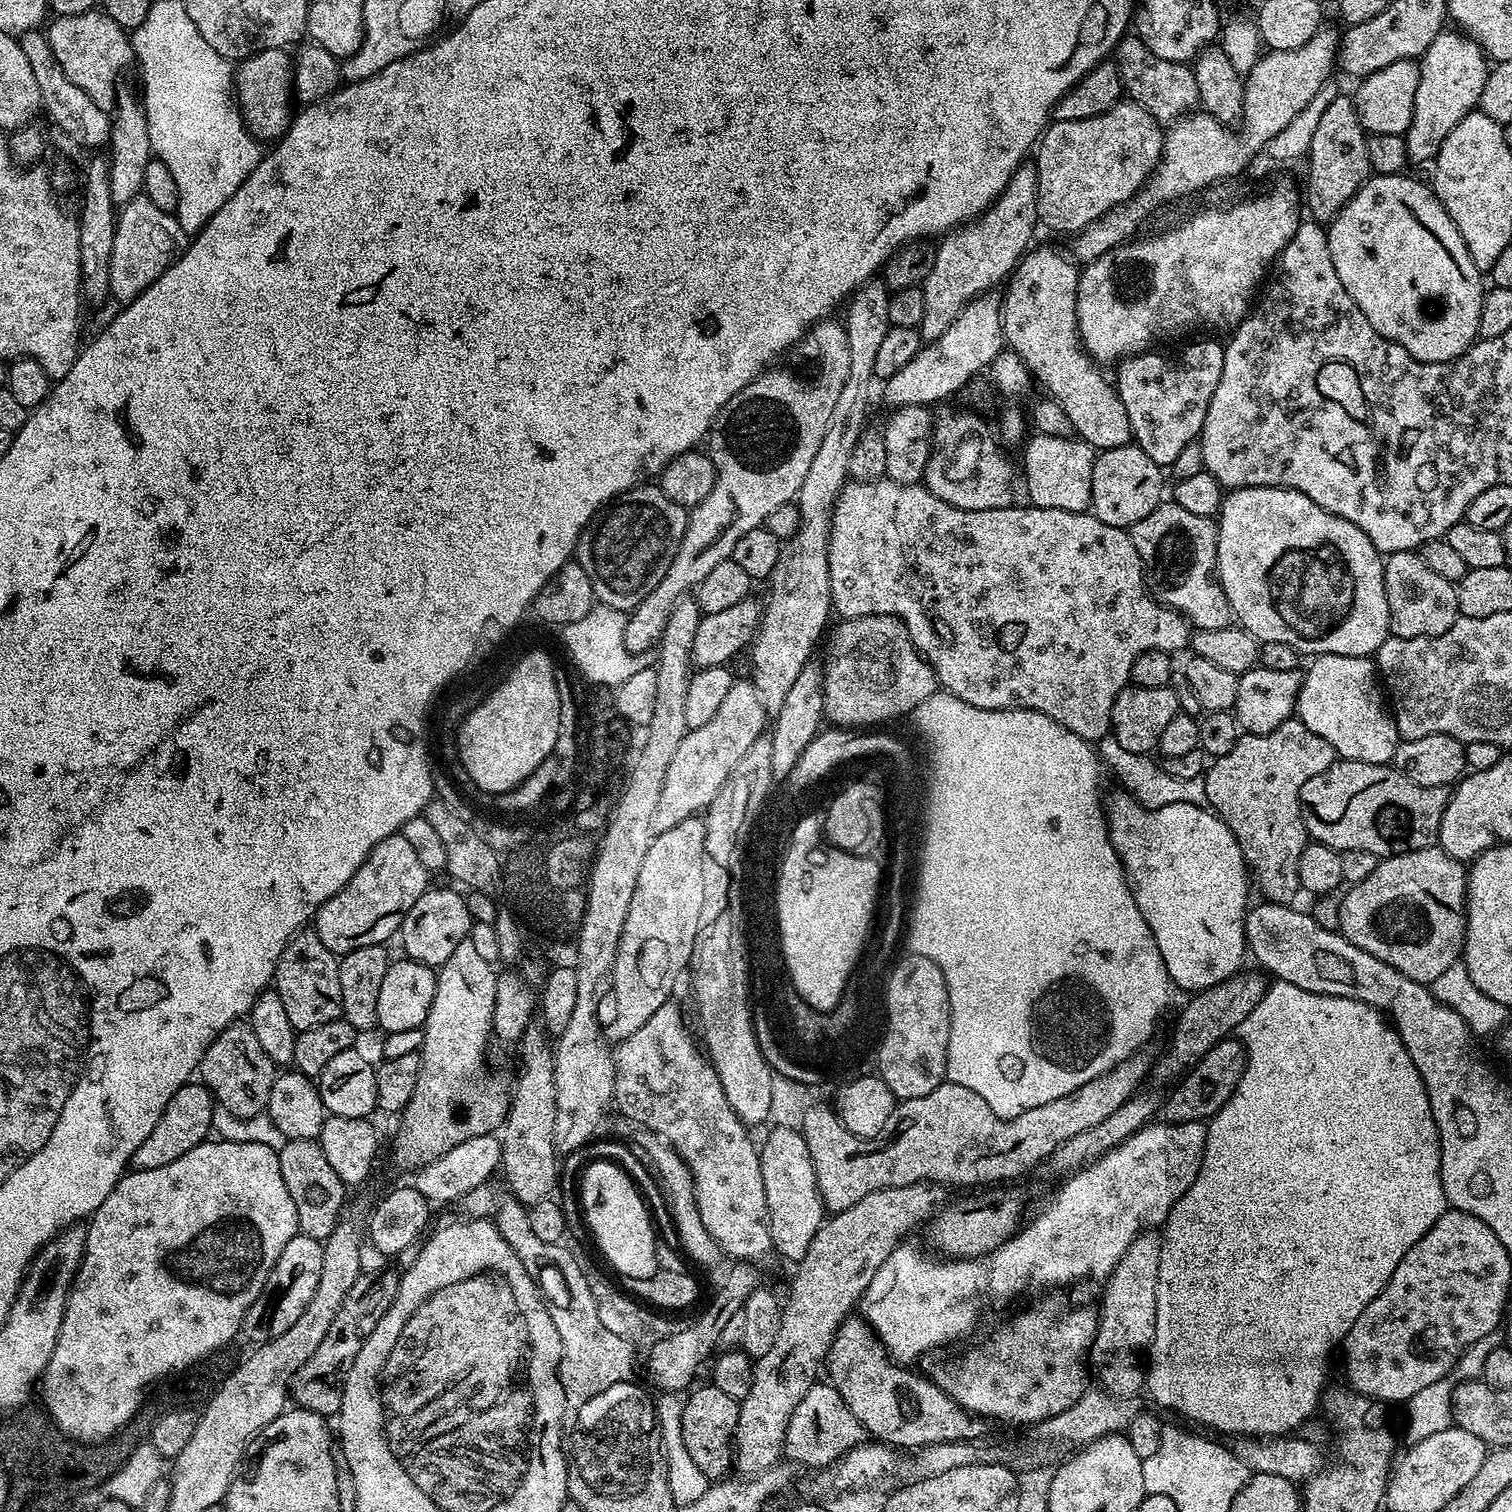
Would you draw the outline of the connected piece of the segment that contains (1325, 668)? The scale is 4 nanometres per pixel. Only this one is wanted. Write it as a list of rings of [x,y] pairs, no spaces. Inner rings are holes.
[[[1331,652],[1315,657],[1311,663],[1308,673],[1303,673],[1303,687],[1296,699],[1299,719],[1310,730],[1323,734],[1326,742],[1334,746],[1337,757],[1371,764],[1389,763],[1401,739],[1378,679],[1375,659]]]

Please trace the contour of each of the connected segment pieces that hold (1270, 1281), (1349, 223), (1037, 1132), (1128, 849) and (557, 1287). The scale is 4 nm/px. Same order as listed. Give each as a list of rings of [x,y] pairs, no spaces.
[[[1276,980],[1269,983],[1268,993],[1264,995],[1262,1002],[1258,1002],[1258,1006],[1254,1006],[1254,1010],[1250,1010],[1248,1017],[1240,1024],[1238,1036],[1244,1047],[1248,1049],[1248,1065],[1242,1074],[1242,1082],[1238,1082],[1234,1094],[1230,1094],[1230,1102],[1226,1102],[1226,1106],[1222,1106],[1222,1110],[1218,1110],[1218,1114],[1207,1121],[1208,1137],[1204,1147],[1204,1161],[1198,1170],[1198,1178],[1194,1178],[1190,1190],[1186,1190],[1186,1194],[1182,1194],[1182,1198],[1178,1198],[1178,1202],[1174,1202],[1174,1206],[1169,1210],[1168,1217],[1162,1225],[1158,1290],[1156,1291],[1156,1329],[1152,1339],[1150,1359],[1146,1364],[1146,1392],[1149,1392],[1164,1407],[1173,1408],[1178,1415],[1185,1416],[1186,1419],[1193,1420],[1196,1424],[1205,1424],[1208,1428],[1217,1428],[1220,1432],[1236,1432],[1232,1434],[1263,1438],[1265,1436],[1287,1436],[1296,1430],[1296,1435],[1300,1440],[1310,1442],[1311,1445],[1319,1448],[1326,1448],[1326,1445],[1331,1440],[1333,1443],[1334,1440],[1331,1425],[1325,1417],[1311,1418],[1321,1407],[1322,1397],[1326,1391],[1323,1360],[1331,1354],[1335,1344],[1337,1347],[1343,1341],[1350,1326],[1354,1326],[1354,1322],[1358,1322],[1358,1314],[1362,1314],[1364,1307],[1386,1286],[1386,1282],[1392,1277],[1394,1270],[1398,1270],[1398,1262],[1402,1262],[1402,1258],[1406,1258],[1406,1250],[1410,1250],[1410,1246],[1414,1246],[1414,1242],[1422,1239],[1426,1230],[1430,1230],[1430,1226],[1434,1226],[1434,1222],[1438,1222],[1440,1215],[1449,1207],[1446,1194],[1442,1190],[1442,1178],[1440,1177],[1440,1139],[1434,1122],[1434,1114],[1430,1110],[1426,1086],[1406,1050],[1406,1046],[1402,1046],[1400,1035],[1397,1034],[1395,1028],[1390,1026],[1380,1009],[1372,1008],[1354,998],[1314,994],[1310,990],[1302,990],[1298,986],[1290,986],[1290,982],[1285,980]]]
[[[1409,174],[1399,176],[1377,176],[1369,175],[1368,181],[1360,185],[1360,188],[1346,202],[1346,206],[1332,219],[1331,224],[1327,225],[1328,245],[1330,246],[1330,259],[1334,261],[1334,270],[1338,273],[1338,279],[1342,286],[1346,286],[1346,294],[1354,298],[1354,306],[1366,314],[1370,326],[1382,334],[1390,342],[1402,346],[1402,350],[1409,352],[1415,360],[1420,360],[1424,364],[1450,364],[1454,358],[1461,356],[1466,349],[1476,343],[1480,331],[1478,330],[1478,318],[1482,318],[1482,302],[1486,291],[1485,277],[1474,266],[1474,258],[1470,258],[1470,250],[1466,250],[1466,242],[1462,242],[1462,234],[1458,234],[1458,226],[1446,214],[1440,199],[1427,183],[1415,180]]]
[[[1144,1054],[1127,1056],[1118,1062],[1109,1072],[1086,1082],[1086,1086],[1078,1086],[1070,1094],[1062,1094],[1062,1098],[1054,1098],[1054,1102],[1046,1102],[1046,1106],[1034,1106],[1020,1116],[1004,1120],[986,1106],[986,1098],[982,1094],[974,1094],[967,1086],[958,1086],[951,1082],[939,1084],[930,1094],[922,1098],[910,1098],[899,1105],[899,1115],[904,1115],[901,1132],[893,1140],[883,1144],[880,1138],[861,1138],[850,1134],[846,1126],[836,1115],[835,1107],[820,1108],[813,1106],[805,1115],[802,1131],[806,1138],[806,1146],[810,1150],[810,1158],[814,1162],[814,1174],[818,1182],[820,1197],[825,1209],[835,1214],[854,1206],[854,1202],[862,1202],[866,1194],[883,1188],[894,1186],[910,1186],[911,1184],[961,1184],[968,1188],[971,1184],[988,1184],[984,1186],[1000,1186],[1005,1182],[1014,1182],[1018,1176],[1024,1175],[1040,1163],[1066,1138],[1074,1138],[1074,1134],[1082,1134],[1082,1130],[1090,1130],[1090,1126],[1098,1126],[1109,1114],[1114,1114],[1122,1102],[1141,1091],[1144,1075],[1150,1072],[1150,1060]]]
[[[1117,790],[1112,797],[1106,800],[1106,815],[1108,817],[1108,833],[1110,842],[1118,854],[1120,864],[1124,868],[1124,875],[1128,878],[1128,889],[1132,891],[1132,897],[1138,907],[1142,918],[1148,923],[1150,934],[1158,946],[1158,954],[1162,954],[1162,962],[1168,971],[1168,979],[1173,985],[1185,988],[1188,994],[1195,994],[1206,990],[1210,986],[1218,986],[1218,982],[1229,980],[1232,976],[1241,971],[1240,963],[1246,960],[1246,945],[1244,942],[1244,914],[1249,907],[1248,884],[1250,888],[1250,869],[1244,862],[1244,855],[1240,849],[1238,838],[1226,826],[1226,822],[1221,820],[1215,812],[1207,807],[1190,805],[1186,802],[1174,802],[1166,809],[1166,814],[1157,814],[1155,811],[1146,809],[1138,803],[1130,792]]]
[[[515,1198],[501,1199],[494,1213],[494,1223],[498,1234],[506,1238],[506,1246],[514,1250],[514,1254],[540,1289],[540,1295],[548,1305],[550,1318],[554,1326],[558,1326],[558,1338],[562,1338],[560,1381],[564,1402],[586,1400],[586,1396],[592,1398],[604,1390],[614,1390],[614,1379],[622,1379],[624,1369],[628,1377],[634,1377],[637,1349],[626,1338],[618,1338],[618,1334],[610,1334],[610,1330],[602,1326],[594,1294],[590,1294],[586,1274],[582,1274],[582,1266],[578,1266],[576,1261],[577,1253],[564,1248],[563,1243],[539,1240],[534,1230],[530,1230],[528,1208]]]

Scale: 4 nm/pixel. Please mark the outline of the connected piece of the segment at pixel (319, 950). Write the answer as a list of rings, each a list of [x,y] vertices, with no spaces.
[[[301,930],[289,940],[286,950],[282,950],[282,958],[276,967],[274,991],[280,996],[286,1008],[290,1024],[297,1033],[310,1030],[314,1026],[326,1026],[326,1022],[334,1022],[343,1017],[342,986],[338,982],[340,962],[337,953],[326,950],[322,946],[322,938],[318,938],[315,930]]]

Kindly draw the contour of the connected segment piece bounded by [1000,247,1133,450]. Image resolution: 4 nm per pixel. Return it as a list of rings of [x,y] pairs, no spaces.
[[[1036,248],[1024,253],[1006,281],[1002,292],[1002,311],[1000,320],[1004,323],[1004,342],[1015,352],[1033,377],[1040,379],[1040,384],[1048,388],[1047,395],[1056,400],[1066,410],[1070,418],[1073,433],[1097,450],[1126,446],[1133,443],[1130,418],[1126,418],[1126,406],[1116,393],[1113,381],[1103,376],[1101,365],[1097,364],[1080,343],[1078,318],[1076,317],[1076,299],[1081,269],[1071,255],[1059,252],[1056,248]]]

